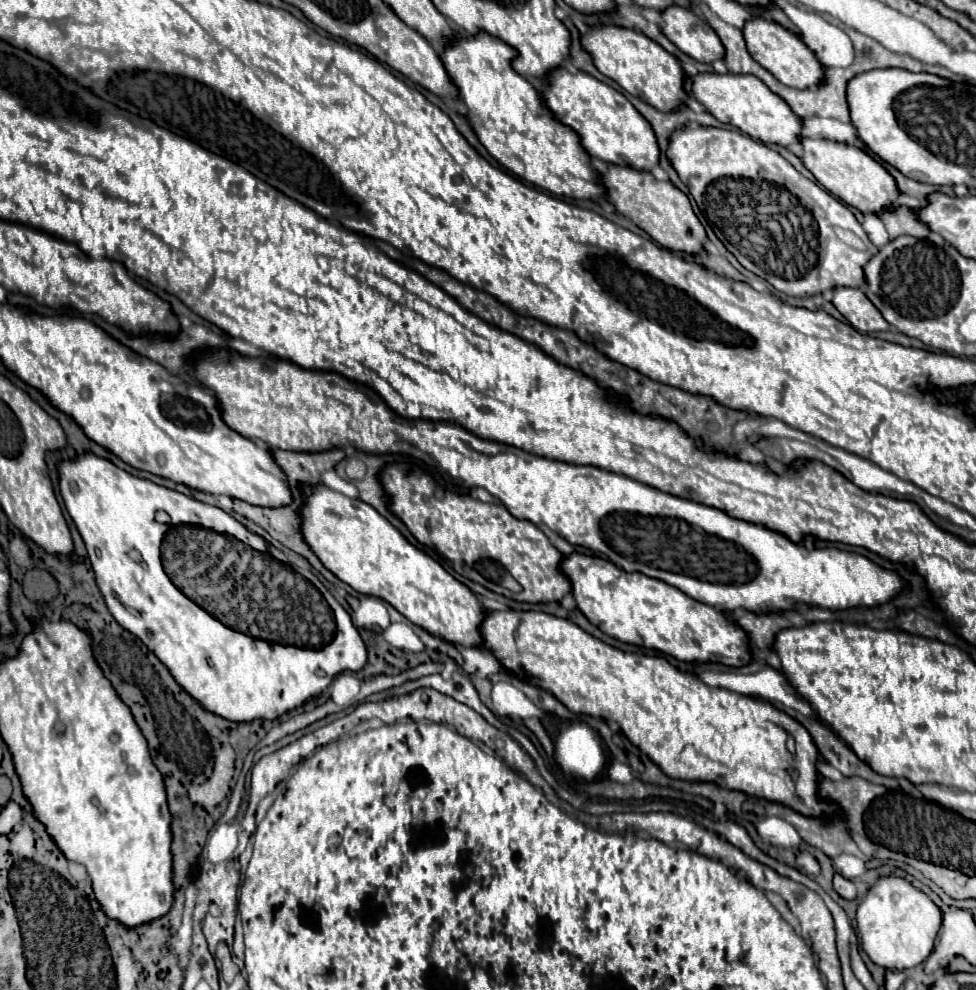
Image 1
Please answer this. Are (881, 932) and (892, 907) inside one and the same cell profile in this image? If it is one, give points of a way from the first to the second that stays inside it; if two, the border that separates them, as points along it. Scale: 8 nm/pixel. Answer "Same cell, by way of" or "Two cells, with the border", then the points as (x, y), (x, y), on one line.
Same cell, by way of (882, 919)

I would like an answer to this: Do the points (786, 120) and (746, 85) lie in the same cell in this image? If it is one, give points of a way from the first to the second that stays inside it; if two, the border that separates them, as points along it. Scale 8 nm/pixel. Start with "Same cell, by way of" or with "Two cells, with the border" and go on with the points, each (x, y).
Same cell, by way of (772, 107)

